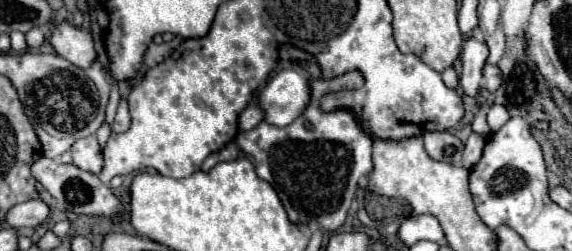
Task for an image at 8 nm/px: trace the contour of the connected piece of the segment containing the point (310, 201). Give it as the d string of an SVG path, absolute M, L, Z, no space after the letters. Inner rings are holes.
M316 62L298 64L310 72L312 80L312 100L304 114L284 128L262 120L250 132L242 130L236 136L236 144L256 160L256 174L274 186L292 222L316 222L336 232L346 220L360 176L372 170L372 138L362 130L360 122L356 122L352 110L322 112L320 100L324 94L342 90L348 84L362 84L362 74L350 72L332 80L322 80Z

